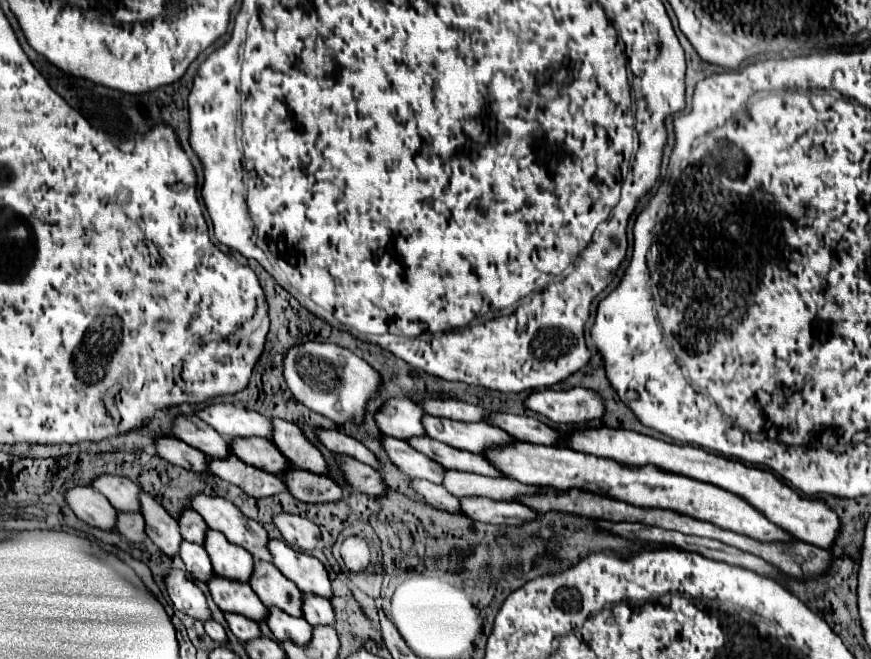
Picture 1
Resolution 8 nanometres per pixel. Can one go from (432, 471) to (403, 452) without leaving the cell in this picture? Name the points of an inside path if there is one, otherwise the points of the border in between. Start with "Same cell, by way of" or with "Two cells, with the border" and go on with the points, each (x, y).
Same cell, by way of (416, 467)

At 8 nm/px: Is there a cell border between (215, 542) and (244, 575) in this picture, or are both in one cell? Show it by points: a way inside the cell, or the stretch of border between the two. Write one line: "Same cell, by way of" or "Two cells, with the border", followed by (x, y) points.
Same cell, by way of (227, 558)

